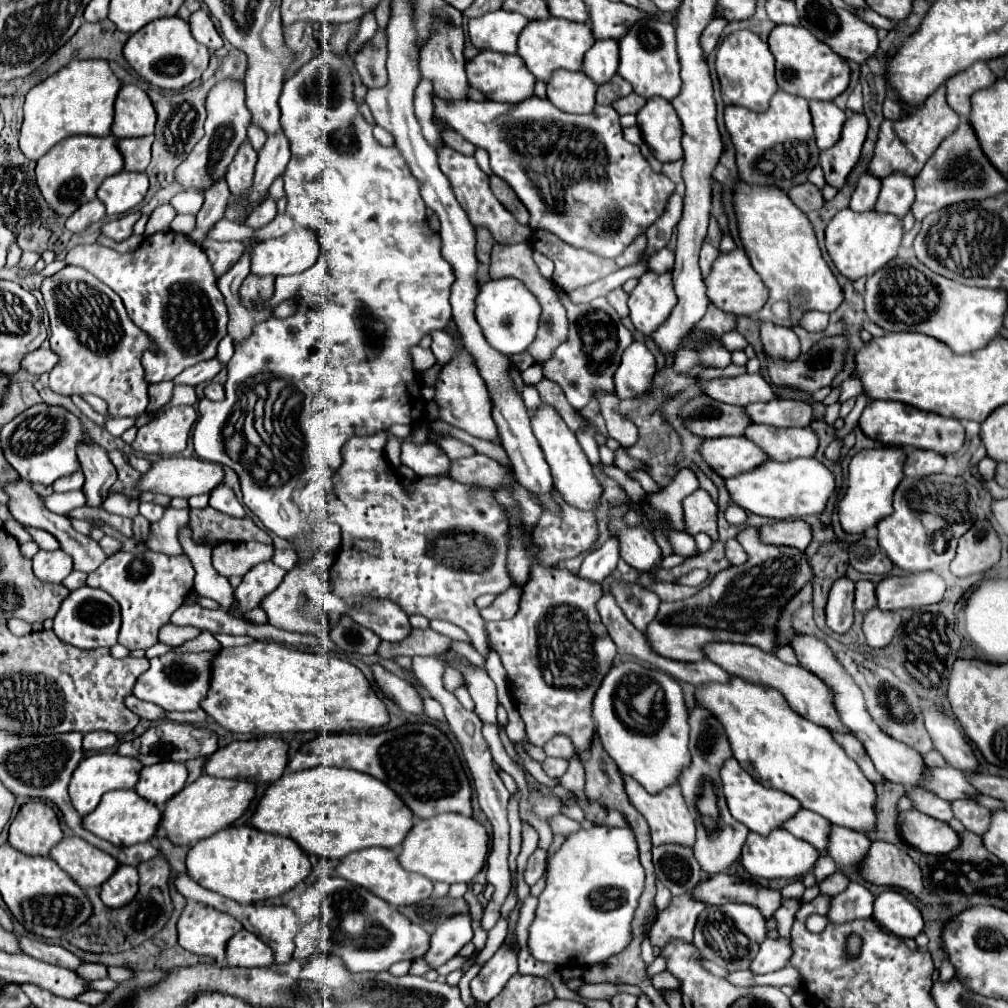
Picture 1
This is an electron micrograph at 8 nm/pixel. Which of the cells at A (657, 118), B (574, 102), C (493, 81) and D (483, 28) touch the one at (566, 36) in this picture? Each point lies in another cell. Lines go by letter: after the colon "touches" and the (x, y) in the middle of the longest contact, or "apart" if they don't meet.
A: apart
B: touches (562, 69)
C: touches (526, 66)
D: touches (518, 36)

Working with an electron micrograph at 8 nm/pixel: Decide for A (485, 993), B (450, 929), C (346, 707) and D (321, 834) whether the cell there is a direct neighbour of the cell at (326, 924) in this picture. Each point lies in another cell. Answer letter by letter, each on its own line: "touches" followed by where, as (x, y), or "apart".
A: apart
B: touches (428, 946)
C: apart
D: apart

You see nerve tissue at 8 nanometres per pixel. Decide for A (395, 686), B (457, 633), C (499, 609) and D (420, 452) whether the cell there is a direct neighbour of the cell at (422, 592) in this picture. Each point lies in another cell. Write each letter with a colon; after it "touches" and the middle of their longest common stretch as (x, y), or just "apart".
A: apart
B: touches (454, 625)
C: touches (504, 590)
D: touches (432, 475)

